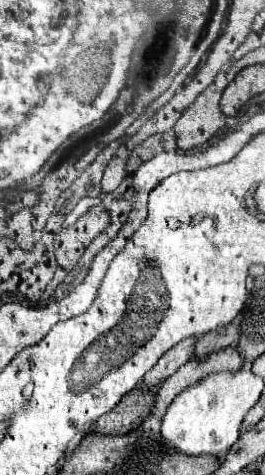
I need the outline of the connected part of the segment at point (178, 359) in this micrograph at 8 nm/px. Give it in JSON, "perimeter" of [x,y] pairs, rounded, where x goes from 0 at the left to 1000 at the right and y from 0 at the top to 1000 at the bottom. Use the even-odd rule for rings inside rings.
{"perimeter":[[[702,712],[672,728],[649,728],[604,754],[604,762],[543,792],[543,808],[566,817],[604,813],[642,787],[657,787],[687,766],[702,766],[732,749],[732,724],[740,724],[740,712]]]}

